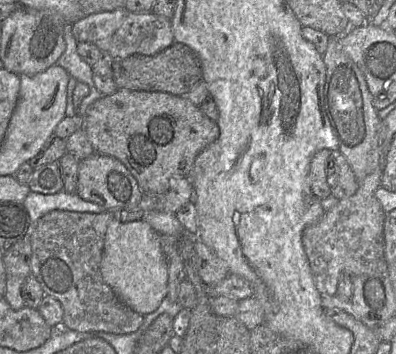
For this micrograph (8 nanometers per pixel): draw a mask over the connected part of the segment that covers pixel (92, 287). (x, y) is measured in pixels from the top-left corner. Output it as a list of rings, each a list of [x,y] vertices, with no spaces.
[[[53,210],[32,224],[31,273],[45,295],[57,299],[64,310],[62,327],[78,332],[130,334],[144,322],[144,316],[122,303],[103,280],[100,265],[105,234],[112,212],[80,213]]]

